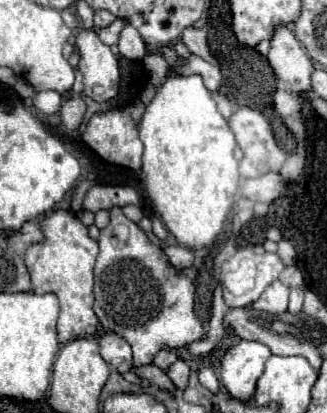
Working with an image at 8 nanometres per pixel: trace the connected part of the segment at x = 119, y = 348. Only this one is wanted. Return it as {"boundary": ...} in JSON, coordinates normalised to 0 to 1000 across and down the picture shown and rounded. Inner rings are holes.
{"boundary":[[[333,804],[333,809],[309,814],[303,838],[309,838],[309,862],[315,862],[315,872],[327,881],[358,891],[364,901],[401,896],[401,886],[407,886],[401,881],[401,867],[407,867],[401,862],[401,843],[394,843],[394,833],[370,814]]]}

